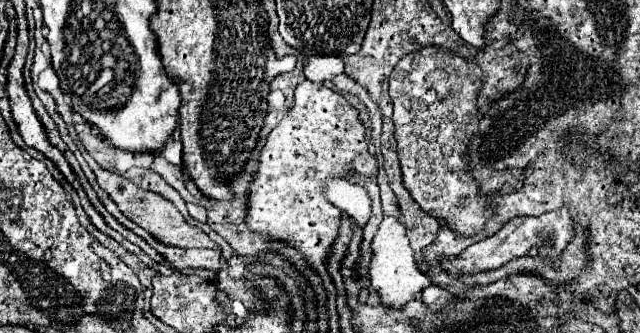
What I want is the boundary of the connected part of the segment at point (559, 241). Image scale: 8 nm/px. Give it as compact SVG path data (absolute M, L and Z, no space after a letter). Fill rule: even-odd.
M562 207L558 211L550 211L550 213L544 213L538 217L514 217L492 237L486 237L486 239L470 245L458 257L440 257L440 263L450 275L498 269L504 263L508 263L510 259L520 257L520 255L542 257L552 263L558 259L560 251L568 245L570 237L572 237L572 221L570 221L568 211Z

